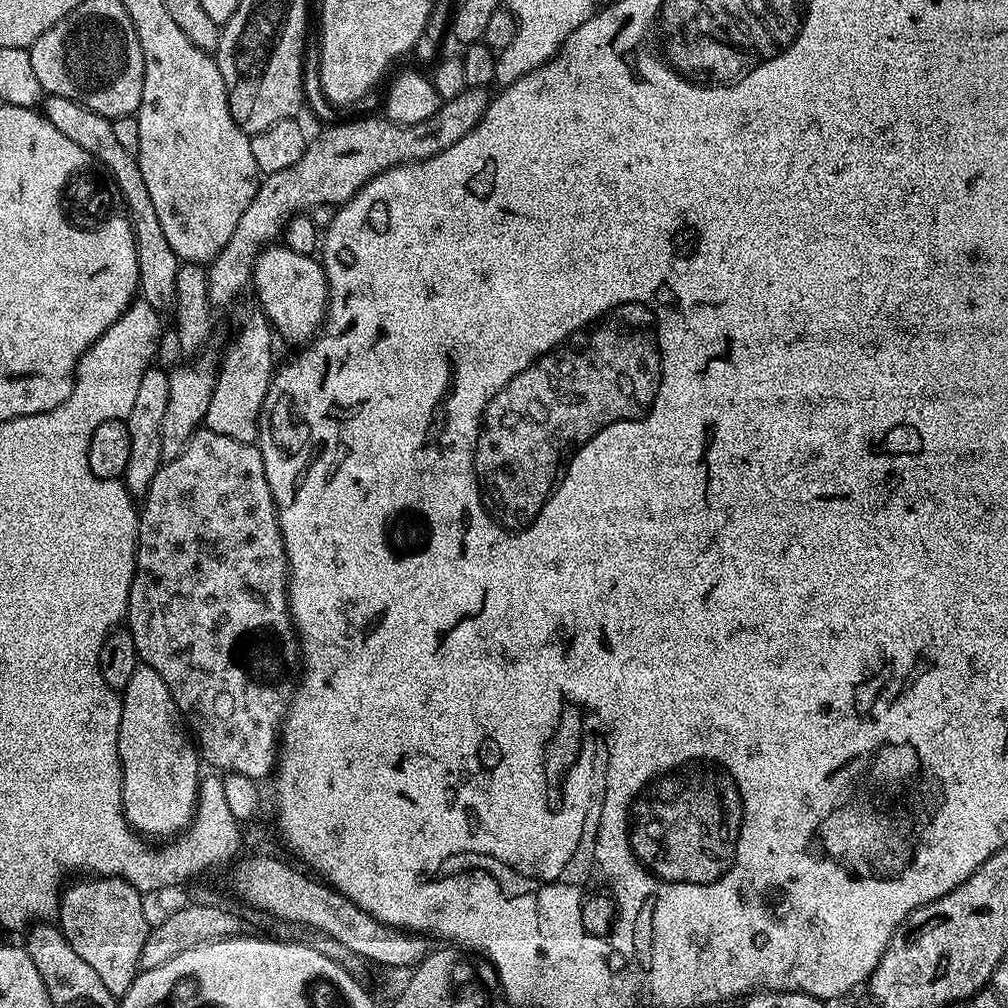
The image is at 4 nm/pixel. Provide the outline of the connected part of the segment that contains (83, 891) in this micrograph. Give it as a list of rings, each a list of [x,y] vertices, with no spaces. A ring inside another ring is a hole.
[[[117,876],[80,878],[76,885],[65,887],[60,898],[58,927],[74,946],[74,954],[83,958],[102,978],[102,986],[117,998],[136,981],[141,971],[142,946],[150,931],[148,916],[144,913],[145,897],[130,883]]]

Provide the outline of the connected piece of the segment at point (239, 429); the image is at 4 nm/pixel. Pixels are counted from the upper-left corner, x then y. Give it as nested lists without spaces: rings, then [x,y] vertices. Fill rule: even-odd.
[[[257,314],[245,322],[244,329],[224,352],[224,361],[216,372],[216,385],[204,415],[203,427],[214,434],[226,434],[226,438],[234,438],[234,442],[257,443],[262,432],[264,399],[274,375],[272,340],[274,329],[263,315]]]

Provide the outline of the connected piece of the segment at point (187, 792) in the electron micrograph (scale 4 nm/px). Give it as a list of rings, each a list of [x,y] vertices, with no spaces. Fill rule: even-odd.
[[[143,662],[135,668],[133,677],[122,691],[118,750],[124,775],[124,817],[128,823],[145,838],[153,838],[152,836],[175,838],[181,835],[196,815],[196,801],[200,795],[202,779],[201,757],[180,708],[170,694],[170,686],[166,686],[158,670]]]

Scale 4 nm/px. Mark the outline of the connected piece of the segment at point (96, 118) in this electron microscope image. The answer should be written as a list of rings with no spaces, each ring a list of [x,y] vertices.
[[[48,94],[43,97],[42,112],[43,115],[48,116],[49,122],[61,136],[67,137],[70,143],[82,146],[82,150],[87,152],[89,157],[116,183],[120,200],[128,207],[126,216],[136,236],[136,253],[140,271],[139,295],[152,308],[171,309],[176,299],[176,271],[180,264],[170,242],[166,242],[166,234],[162,234],[162,222],[158,222],[158,213],[154,211],[150,190],[146,190],[146,181],[142,178],[142,170],[135,155],[127,152],[117,141],[112,120],[90,110],[85,104],[79,104],[76,100],[65,96]]]

